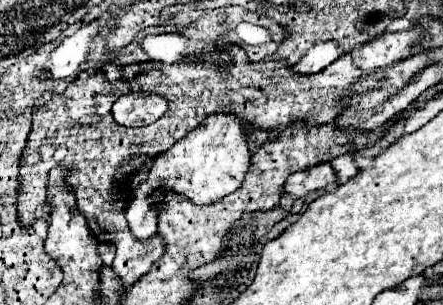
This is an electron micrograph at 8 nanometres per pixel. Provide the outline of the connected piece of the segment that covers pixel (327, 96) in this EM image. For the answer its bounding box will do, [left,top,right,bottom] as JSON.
[17,26,423,286]

